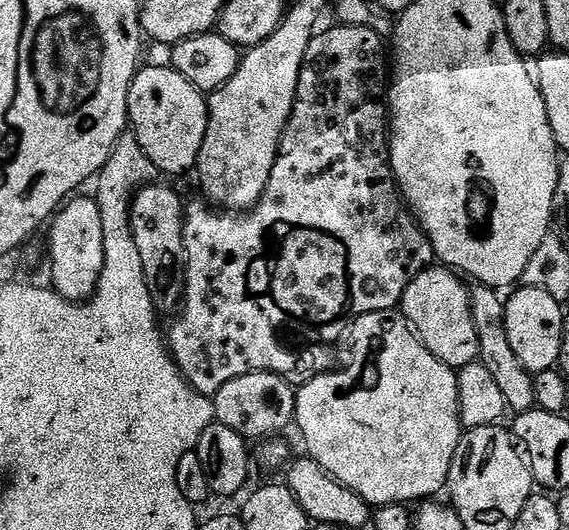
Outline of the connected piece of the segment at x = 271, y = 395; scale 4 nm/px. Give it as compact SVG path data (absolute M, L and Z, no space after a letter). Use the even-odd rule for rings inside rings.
M250 372L233 382L225 382L221 390L213 397L215 419L218 423L237 430L237 434L247 437L248 441L262 441L264 438L283 434L287 427L292 427L295 418L295 394L297 388L272 372Z

